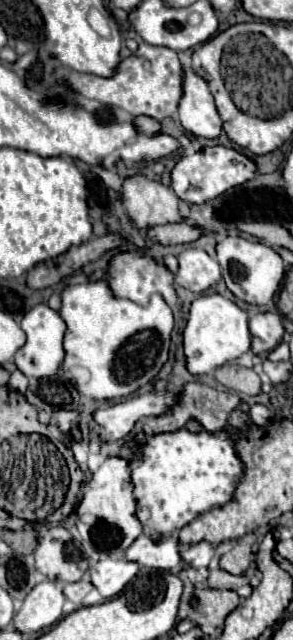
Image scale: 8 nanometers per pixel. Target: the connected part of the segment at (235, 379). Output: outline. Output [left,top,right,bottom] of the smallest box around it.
[214,364,260,396]

